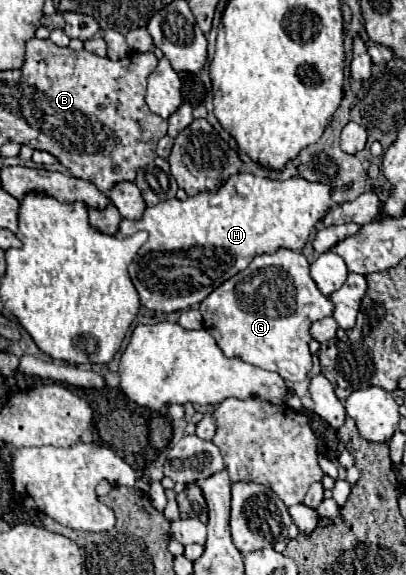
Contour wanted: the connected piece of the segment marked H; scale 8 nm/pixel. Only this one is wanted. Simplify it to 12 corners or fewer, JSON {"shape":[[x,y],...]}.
{"shape":[[251,173],[147,207],[141,305],[199,305],[255,255],[303,249],[331,189]]}

